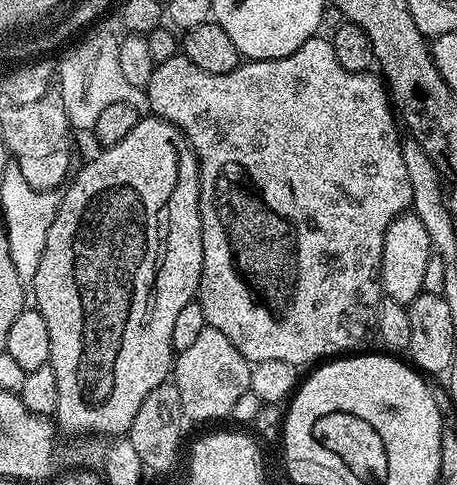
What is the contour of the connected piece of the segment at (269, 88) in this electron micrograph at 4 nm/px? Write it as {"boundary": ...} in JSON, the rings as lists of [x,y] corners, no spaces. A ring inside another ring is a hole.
{"boundary":[[[323,35],[311,37],[302,43],[302,47],[298,47],[298,51],[285,57],[269,61],[245,60],[225,74],[202,71],[187,57],[177,55],[159,62],[150,75],[146,92],[151,112],[163,121],[177,125],[184,132],[200,165],[202,271],[198,300],[208,320],[207,328],[222,331],[222,335],[226,335],[226,339],[230,339],[230,343],[234,343],[234,347],[238,347],[238,351],[242,351],[250,363],[282,359],[282,363],[294,363],[298,367],[311,366],[321,359],[359,350],[356,348],[368,336],[373,336],[376,308],[382,300],[380,264],[386,231],[396,217],[412,209],[412,193],[410,176],[406,173],[406,160],[402,157],[402,133],[398,128],[397,114],[383,80],[379,76],[372,76],[371,72],[346,71],[346,67],[342,67],[334,55],[331,40]]]}

